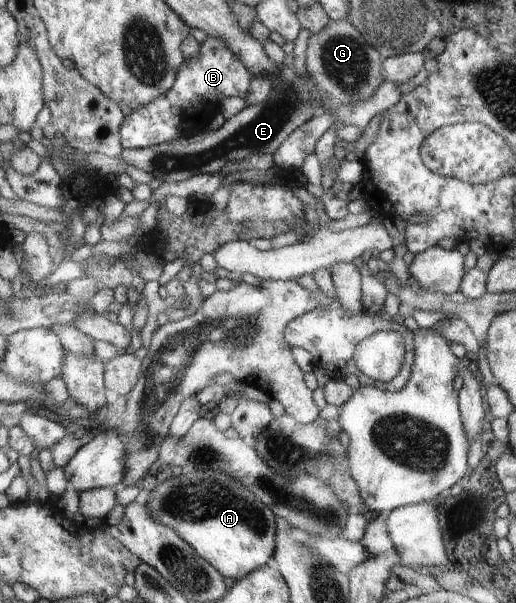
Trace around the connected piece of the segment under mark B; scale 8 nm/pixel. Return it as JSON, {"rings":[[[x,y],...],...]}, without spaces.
{"rings":[[[208,37],[199,45],[197,56],[182,64],[170,91],[146,107],[132,109],[133,112],[126,116],[118,134],[123,148],[146,149],[202,132],[213,114],[217,114],[219,102],[229,96],[244,98],[254,78],[247,65],[231,52],[224,41]]]}

